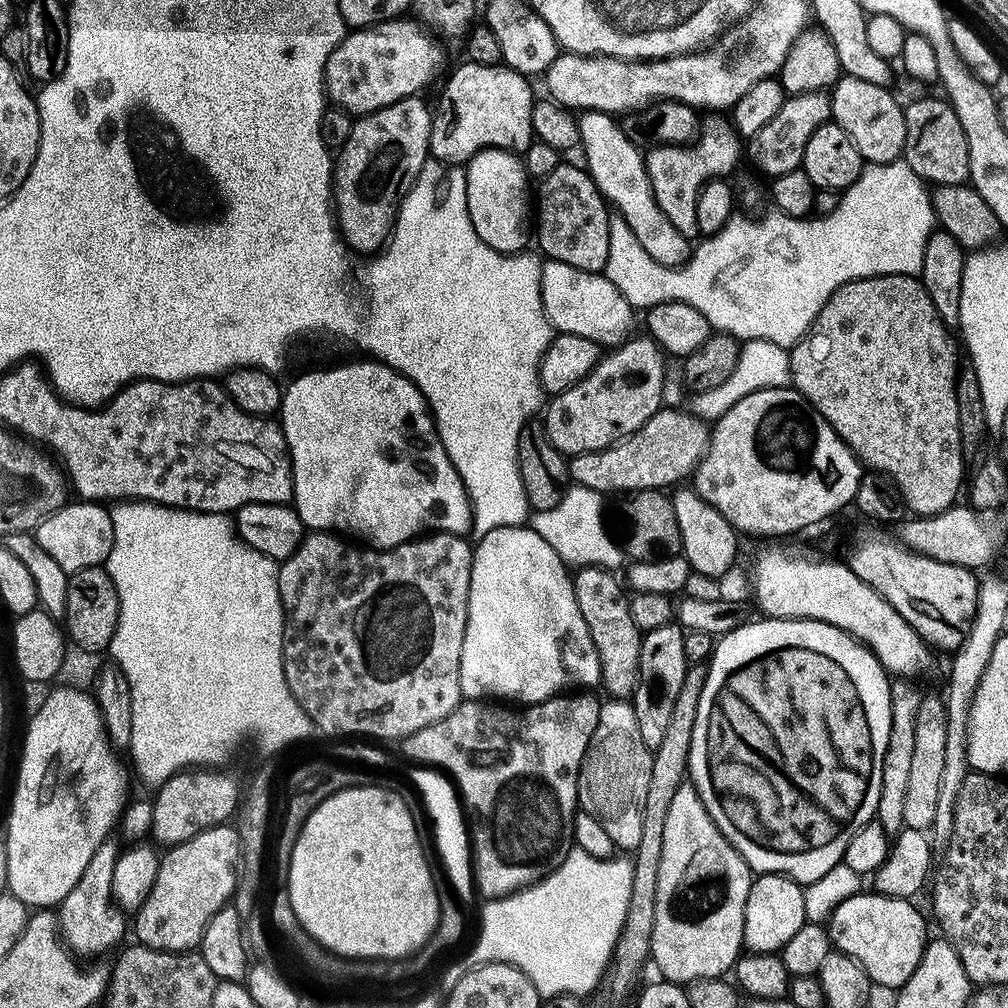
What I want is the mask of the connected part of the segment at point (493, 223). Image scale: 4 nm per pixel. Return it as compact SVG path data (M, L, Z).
M484 148L468 161L464 177L470 222L478 238L495 252L519 253L530 240L530 177L523 159L505 148Z

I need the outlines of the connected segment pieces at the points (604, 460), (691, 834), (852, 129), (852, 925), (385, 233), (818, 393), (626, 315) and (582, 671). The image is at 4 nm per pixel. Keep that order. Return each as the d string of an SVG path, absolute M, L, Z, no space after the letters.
M664 406L625 440L597 452L583 452L571 457L568 460L568 479L577 488L589 488L601 494L668 490L695 473L708 448L709 435L709 425L704 425L698 417Z
M683 782L676 788L673 797L670 798L670 806L666 812L665 825L662 831L662 854L658 867L656 901L654 902L654 924L651 963L656 963L656 968L661 977L666 980L673 980L675 984L689 985L693 980L714 980L731 973L736 961L742 955L744 948L744 915L746 914L746 898L750 898L750 886L754 879L754 873L747 862L738 854L735 846L729 842L718 830L716 823L710 818L702 798L696 792L695 784Z
M841 75L836 84L830 89L832 98L832 120L854 142L854 146L860 151L860 157L868 164L889 164L901 159L904 154L906 142L906 118L901 101L896 101L891 96L891 91L882 86L874 86L874 82L862 82L862 78Z
M861 890L846 898L826 920L833 949L857 960L873 984L899 990L918 970L926 943L924 918L912 903L911 899L882 896L875 890Z
M419 95L407 96L382 110L368 112L353 123L350 138L339 148L332 169L334 215L341 237L353 253L375 254L383 249L392 235L392 225L400 213L400 205L414 186L422 166L430 159L433 109Z
M867 276L861 280L852 280L843 284L835 294L822 306L812 323L810 331L797 340L790 349L791 353L791 387L801 392L811 402L812 407L822 414L831 424L831 428L843 438L847 446L861 463L870 470L875 470L888 476L904 497L905 507L915 515L935 516L953 507L957 501L956 492L961 491L962 478L962 447L956 426L956 413L951 407L940 408L940 402L953 399L954 385L960 358L957 348L948 341L949 329L940 320L938 310L934 310L934 302L930 302L930 294L926 294L923 284L914 276Z
M545 259L540 269L540 293L544 314L557 333L578 334L601 346L623 344L633 335L632 303L601 273L578 270L566 266L566 262Z
M531 526L495 528L479 539L472 554L466 638L462 638L461 693L469 700L503 698L527 706L565 690L599 685L599 654L578 610L569 565Z

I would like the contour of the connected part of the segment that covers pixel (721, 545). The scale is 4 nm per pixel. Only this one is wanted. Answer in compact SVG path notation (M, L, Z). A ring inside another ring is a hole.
M688 486L677 487L670 496L674 506L674 518L678 518L679 551L687 558L693 572L724 578L736 560L738 533L732 527L732 523L714 505L703 500L691 487L684 487Z

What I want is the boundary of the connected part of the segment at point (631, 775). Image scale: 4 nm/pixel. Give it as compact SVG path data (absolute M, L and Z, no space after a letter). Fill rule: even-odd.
M608 698L601 703L598 726L588 732L586 754L578 778L579 807L610 834L617 849L635 850L642 840L643 814L650 791L653 749L642 742L638 714L627 699Z

